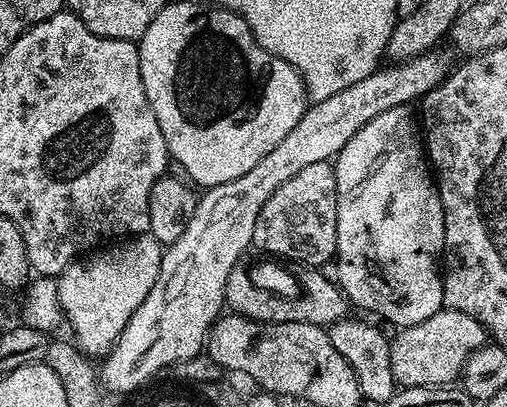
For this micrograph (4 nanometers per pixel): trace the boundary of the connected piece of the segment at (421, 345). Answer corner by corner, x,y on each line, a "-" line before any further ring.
444,307
431,319
398,328
394,333
397,334
392,334
389,342
391,371
401,387
452,386
460,378
469,356
487,341
485,328
471,315

